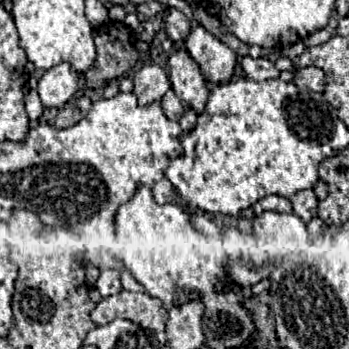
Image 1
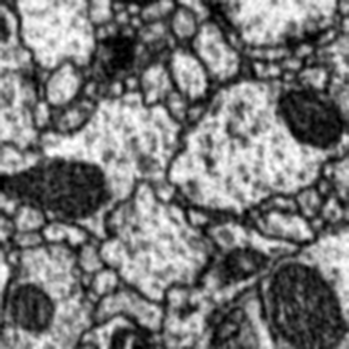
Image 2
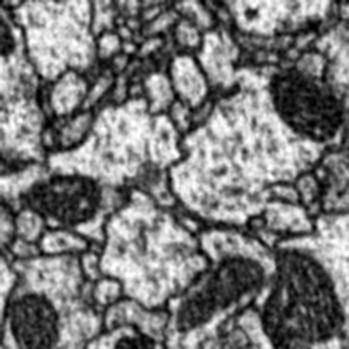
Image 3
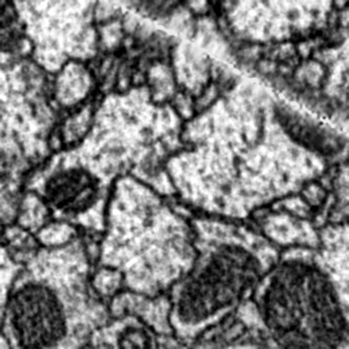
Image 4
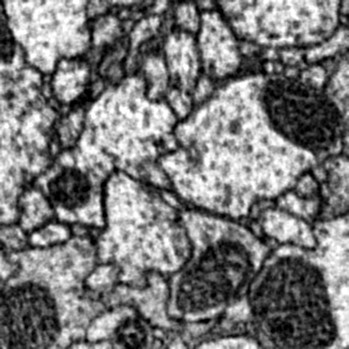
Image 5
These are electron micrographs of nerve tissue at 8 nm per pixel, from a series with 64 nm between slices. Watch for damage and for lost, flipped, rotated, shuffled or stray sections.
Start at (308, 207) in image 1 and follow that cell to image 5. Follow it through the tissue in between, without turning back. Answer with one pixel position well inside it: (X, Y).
(307, 186)

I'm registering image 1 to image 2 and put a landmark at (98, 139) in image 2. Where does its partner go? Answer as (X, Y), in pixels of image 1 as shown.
(93, 139)

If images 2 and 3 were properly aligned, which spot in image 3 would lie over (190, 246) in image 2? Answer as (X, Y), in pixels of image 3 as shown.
(192, 257)

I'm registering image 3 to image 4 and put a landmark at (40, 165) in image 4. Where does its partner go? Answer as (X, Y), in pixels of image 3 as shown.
(38, 174)

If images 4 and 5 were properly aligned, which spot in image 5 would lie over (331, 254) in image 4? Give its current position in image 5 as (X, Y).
(326, 253)

